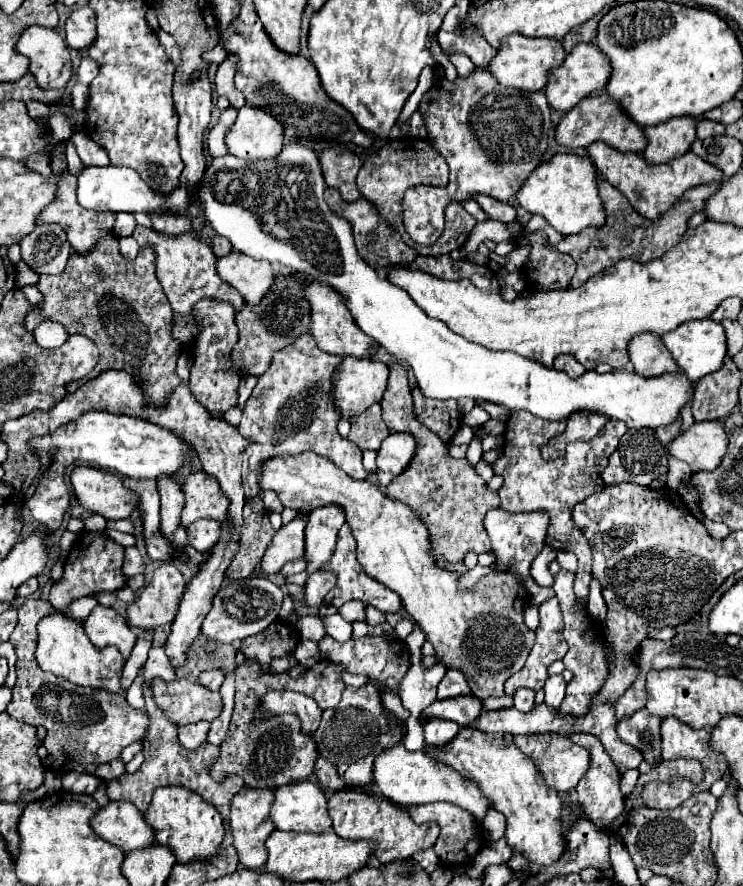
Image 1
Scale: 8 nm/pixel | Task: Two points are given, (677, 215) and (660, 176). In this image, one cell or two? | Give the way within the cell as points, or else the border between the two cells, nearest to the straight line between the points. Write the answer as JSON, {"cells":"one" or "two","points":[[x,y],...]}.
{"cells":"two","points":[[627,198],[644,218],[657,220],[675,205],[684,195],[684,192],[687,192],[690,188],[707,184]]}

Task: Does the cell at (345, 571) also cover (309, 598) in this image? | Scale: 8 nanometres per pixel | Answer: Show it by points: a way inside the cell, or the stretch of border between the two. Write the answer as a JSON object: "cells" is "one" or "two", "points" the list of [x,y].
{"cells":"two","points":[[321,570],[329,571],[329,573],[333,573],[336,577],[335,586],[328,592],[325,603]]}

